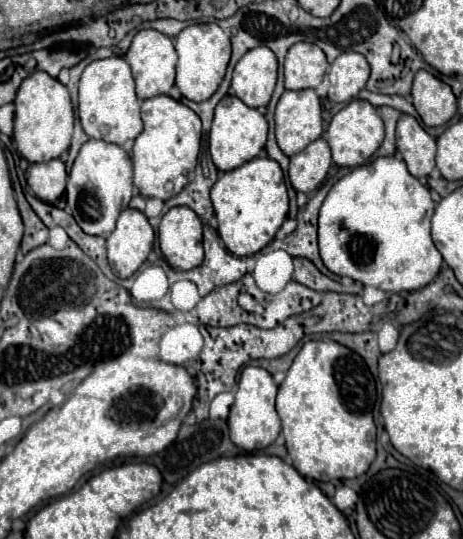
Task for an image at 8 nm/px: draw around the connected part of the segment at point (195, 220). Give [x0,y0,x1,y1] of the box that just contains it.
[159,208,203,270]

